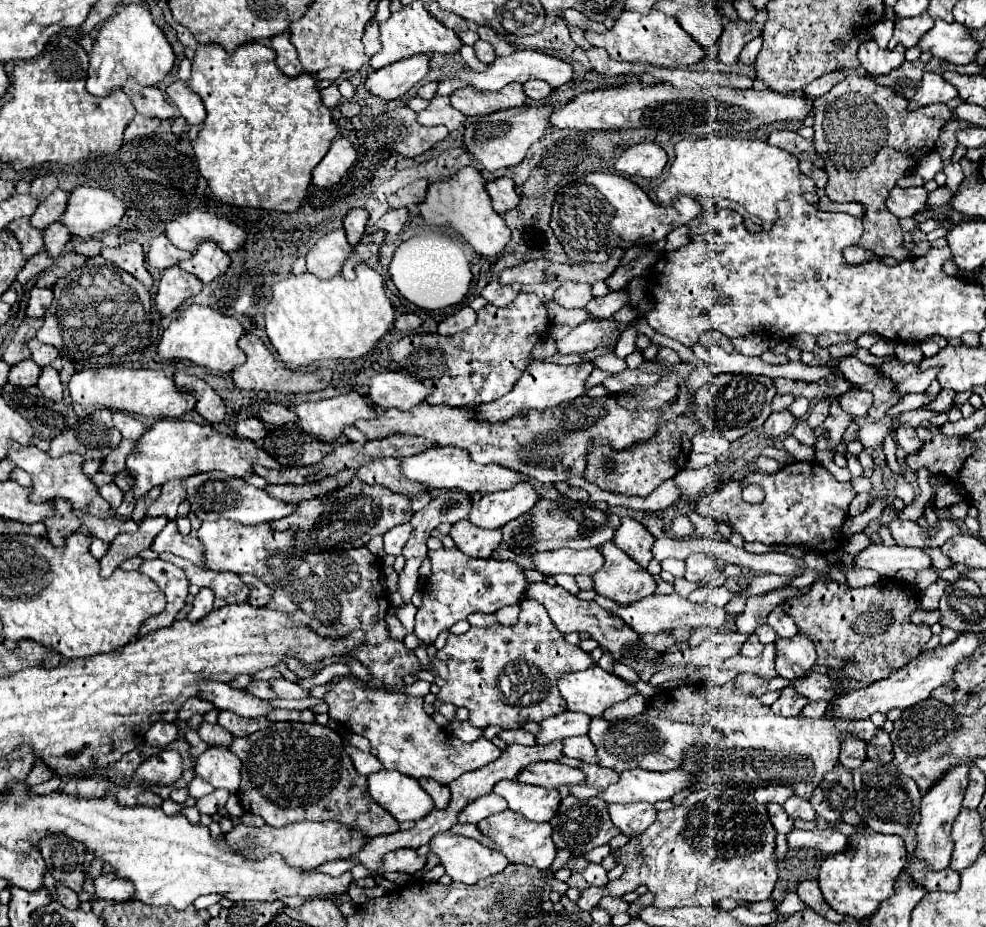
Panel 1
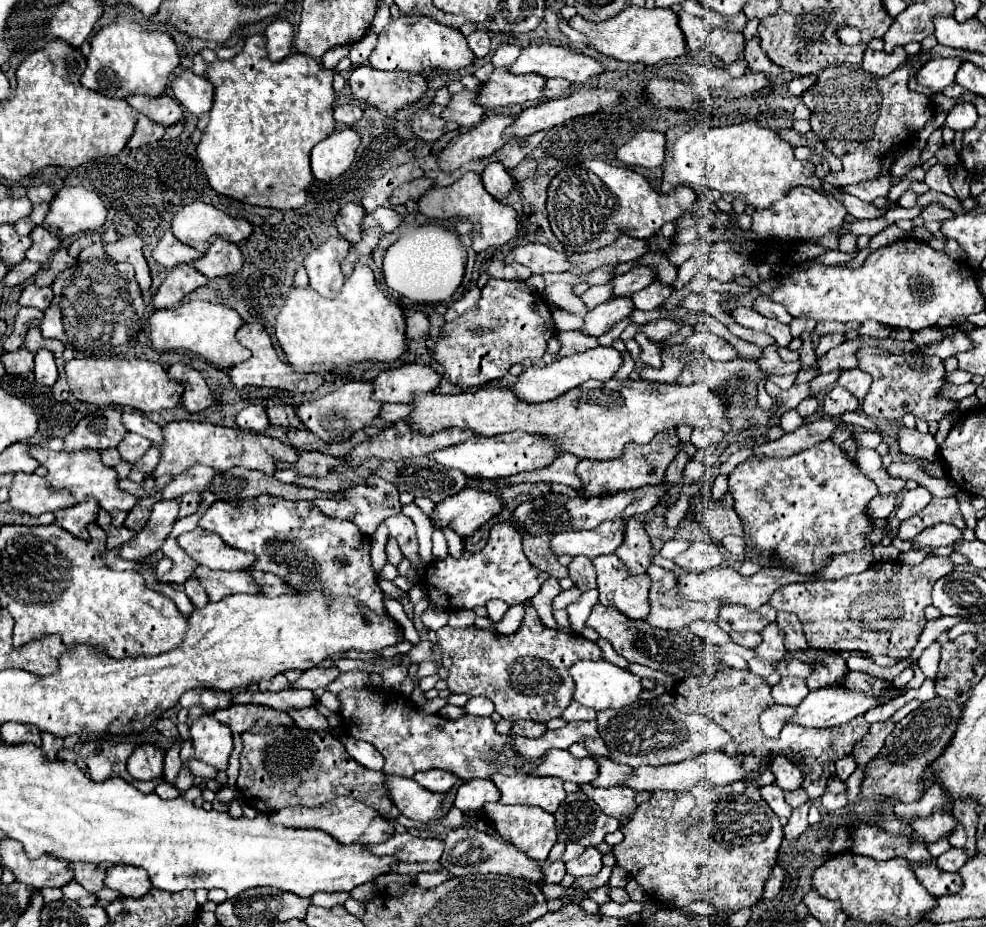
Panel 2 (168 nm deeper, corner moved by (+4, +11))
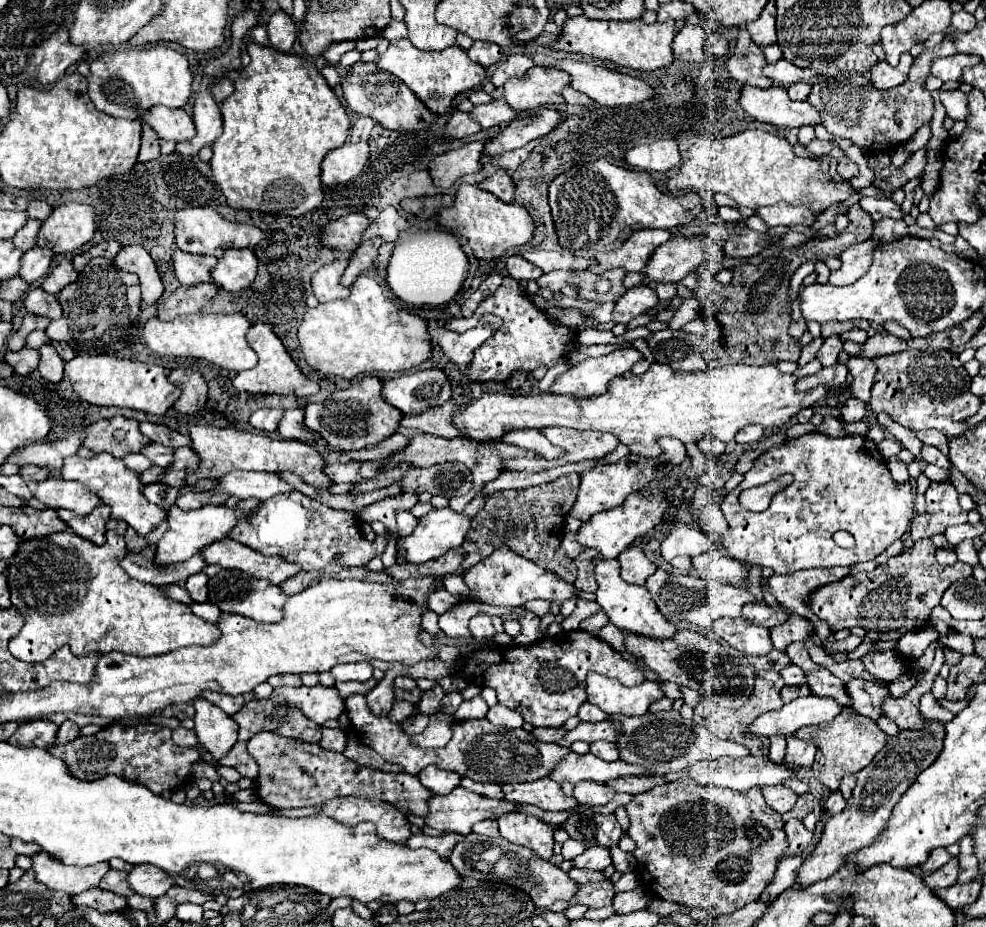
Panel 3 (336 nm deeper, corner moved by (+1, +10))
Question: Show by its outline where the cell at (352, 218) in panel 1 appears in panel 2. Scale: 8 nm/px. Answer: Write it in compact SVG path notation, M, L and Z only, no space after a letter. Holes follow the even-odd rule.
M346 203L335 218L338 232L352 245L360 241L362 221L364 221L364 207L360 207L358 203Z

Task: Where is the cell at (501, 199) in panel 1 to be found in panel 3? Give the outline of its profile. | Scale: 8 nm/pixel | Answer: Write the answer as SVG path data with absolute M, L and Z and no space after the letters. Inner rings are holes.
M497 170L495 174L491 174L489 178L485 178L481 184L479 184L483 190L495 194L499 200L511 204L513 202L513 190L515 190L515 184L511 180L511 176L507 174L507 170Z

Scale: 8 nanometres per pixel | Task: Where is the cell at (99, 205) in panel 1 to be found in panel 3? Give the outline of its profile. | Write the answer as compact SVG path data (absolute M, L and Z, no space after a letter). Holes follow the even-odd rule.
M65 202L41 224L37 246L47 246L55 254L73 252L95 234L95 208L79 202Z

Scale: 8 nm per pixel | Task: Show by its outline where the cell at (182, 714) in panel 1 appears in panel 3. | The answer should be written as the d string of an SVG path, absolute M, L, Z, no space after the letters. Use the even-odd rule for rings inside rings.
M203 692L203 694L199 694L199 698L205 698L205 700L213 702L215 706L219 706L229 716L239 712L243 708L243 704L245 704L243 696L229 696L229 694L217 694L217 692Z

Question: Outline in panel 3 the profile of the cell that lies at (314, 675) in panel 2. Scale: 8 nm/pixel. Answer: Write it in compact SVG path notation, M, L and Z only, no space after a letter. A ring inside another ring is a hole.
M353 662L353 664L339 664L333 666L331 676L335 680L357 680L357 682L365 682L373 676L373 668L367 662Z

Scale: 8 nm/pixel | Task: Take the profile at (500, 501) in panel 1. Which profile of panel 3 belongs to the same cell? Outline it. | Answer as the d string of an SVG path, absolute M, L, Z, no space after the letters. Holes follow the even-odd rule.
M449 506L435 508L425 514L415 532L403 538L403 548L407 550L407 562L427 562L447 554L451 548L463 544L473 518L463 512L455 512Z

